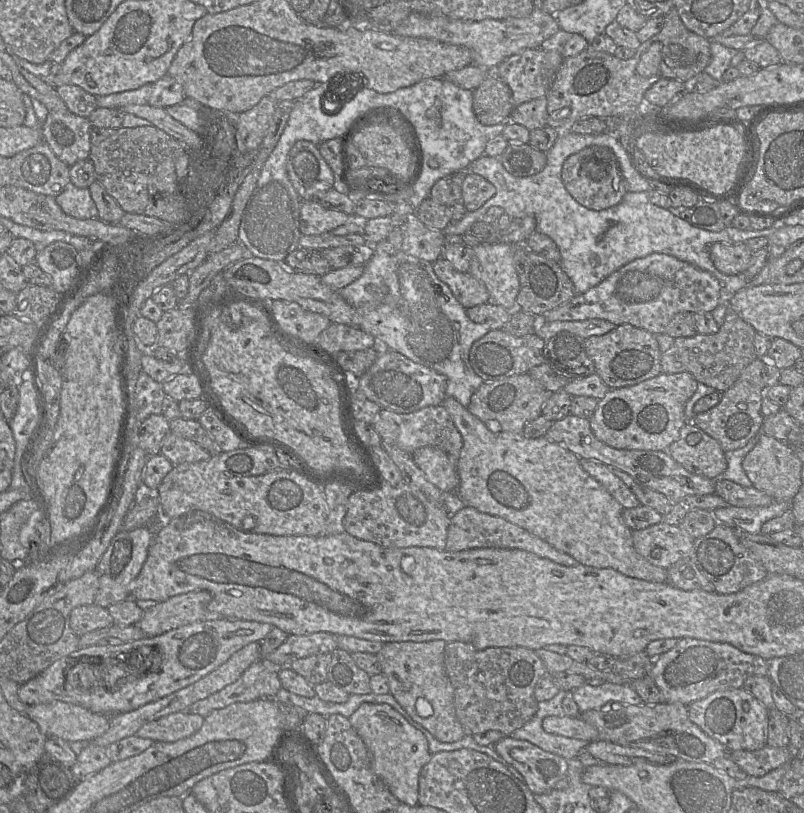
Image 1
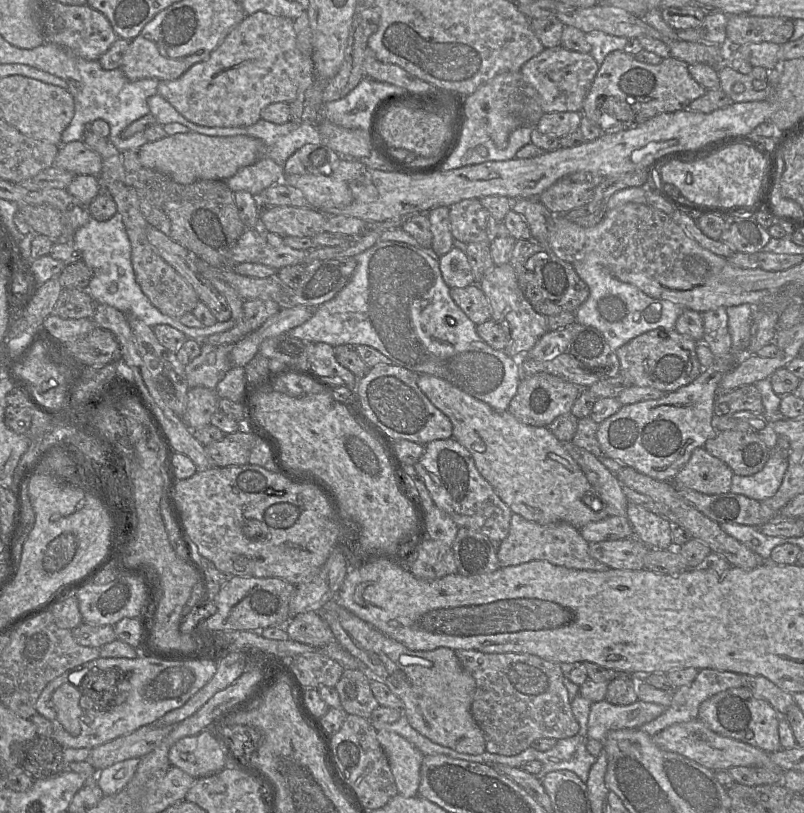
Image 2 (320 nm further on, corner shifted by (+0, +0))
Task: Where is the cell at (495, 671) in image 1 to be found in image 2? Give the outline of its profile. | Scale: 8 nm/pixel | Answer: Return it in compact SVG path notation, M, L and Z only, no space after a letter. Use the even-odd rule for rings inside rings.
M463 649L455 652L475 681L471 713L484 734L486 751L513 756L530 748L536 740L564 739L579 732L560 664L529 653L483 653Z

